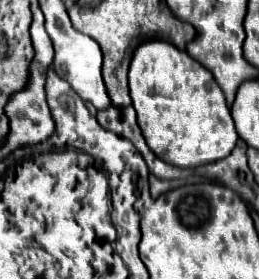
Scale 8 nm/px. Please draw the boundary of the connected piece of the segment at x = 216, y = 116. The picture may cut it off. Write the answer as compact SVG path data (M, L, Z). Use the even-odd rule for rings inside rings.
M166 41L142 43L130 63L128 86L148 147L176 167L198 167L230 155L238 141L222 89L208 69Z

